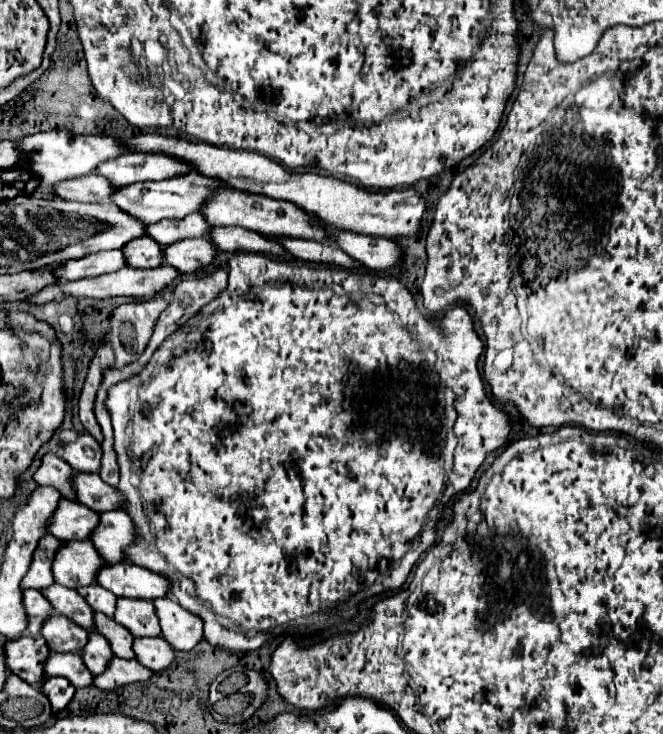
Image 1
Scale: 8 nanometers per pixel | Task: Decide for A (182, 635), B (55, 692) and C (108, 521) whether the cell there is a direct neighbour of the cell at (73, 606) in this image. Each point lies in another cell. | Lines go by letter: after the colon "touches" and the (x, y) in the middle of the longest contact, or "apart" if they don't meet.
A: apart
B: apart
C: apart

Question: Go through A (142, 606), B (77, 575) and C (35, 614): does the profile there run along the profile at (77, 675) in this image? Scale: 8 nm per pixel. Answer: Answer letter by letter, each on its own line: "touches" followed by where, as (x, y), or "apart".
A: apart
B: apart
C: apart

